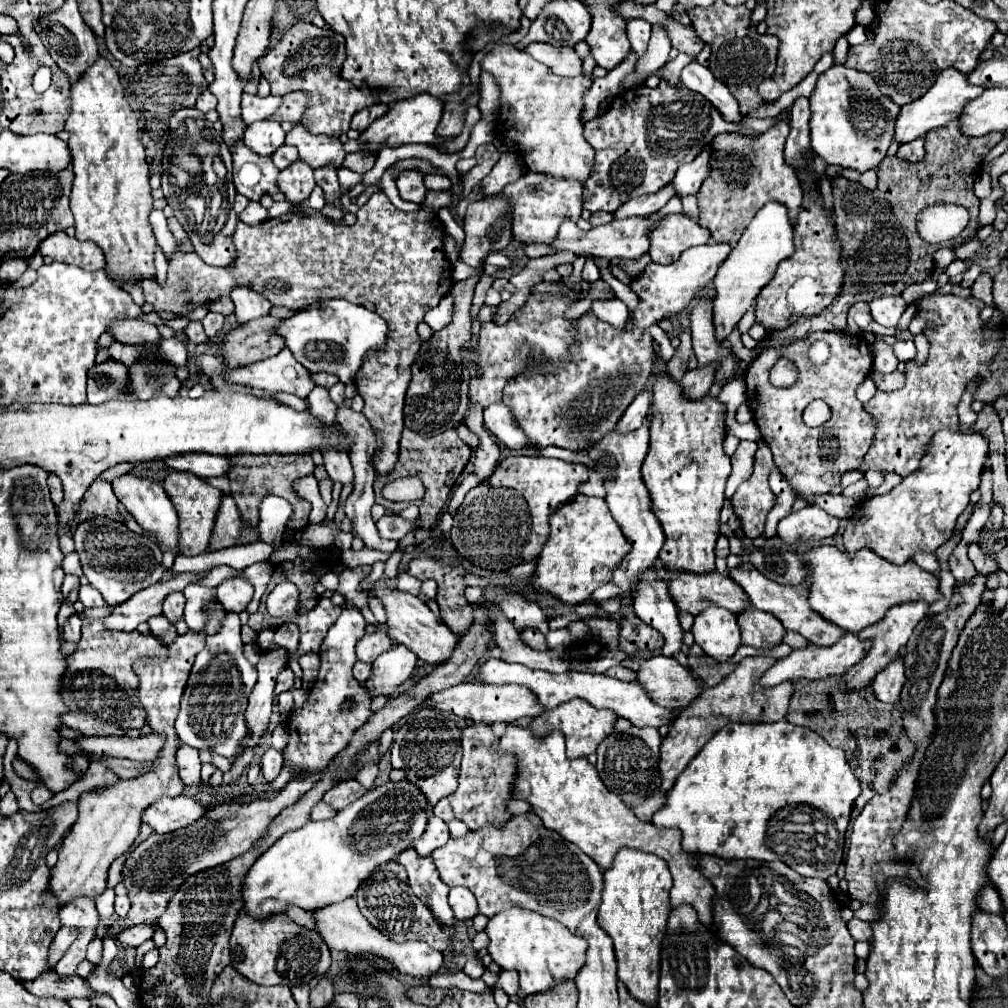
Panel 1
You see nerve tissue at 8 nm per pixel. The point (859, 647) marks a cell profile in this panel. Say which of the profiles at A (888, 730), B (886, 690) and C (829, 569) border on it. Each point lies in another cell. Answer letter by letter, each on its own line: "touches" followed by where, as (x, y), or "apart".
A: touches (818, 678)
B: apart
C: touches (850, 631)

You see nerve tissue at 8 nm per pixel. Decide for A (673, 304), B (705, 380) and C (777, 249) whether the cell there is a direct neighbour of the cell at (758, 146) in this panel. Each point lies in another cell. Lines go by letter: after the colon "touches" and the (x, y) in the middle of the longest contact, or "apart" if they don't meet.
A: touches (722, 242)
B: apart
C: touches (760, 208)

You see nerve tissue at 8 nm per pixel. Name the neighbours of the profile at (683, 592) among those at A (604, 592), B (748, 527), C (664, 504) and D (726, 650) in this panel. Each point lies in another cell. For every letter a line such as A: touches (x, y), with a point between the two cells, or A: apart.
A: apart
B: apart
C: touches (691, 571)
D: touches (717, 606)

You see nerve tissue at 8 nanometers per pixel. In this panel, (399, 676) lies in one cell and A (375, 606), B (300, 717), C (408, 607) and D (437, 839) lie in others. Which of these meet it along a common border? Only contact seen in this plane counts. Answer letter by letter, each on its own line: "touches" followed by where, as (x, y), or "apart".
A: apart
B: touches (367, 690)
C: touches (410, 650)
D: apart

